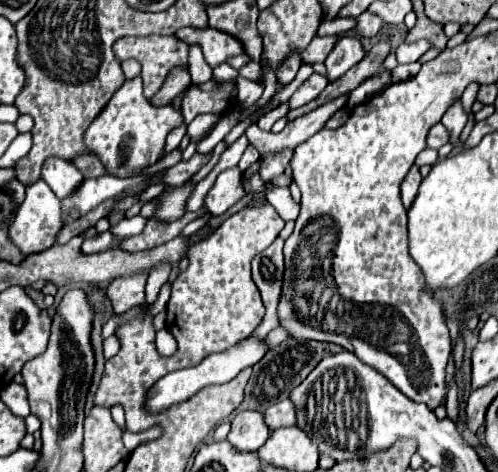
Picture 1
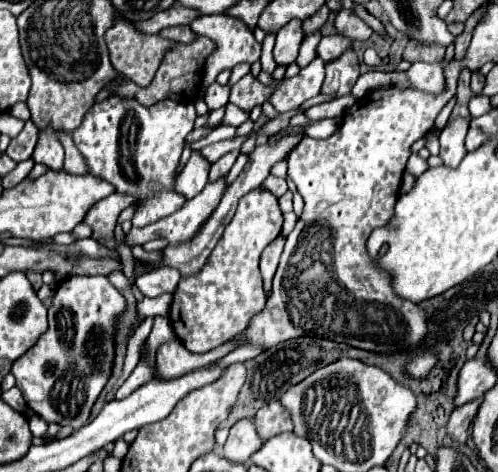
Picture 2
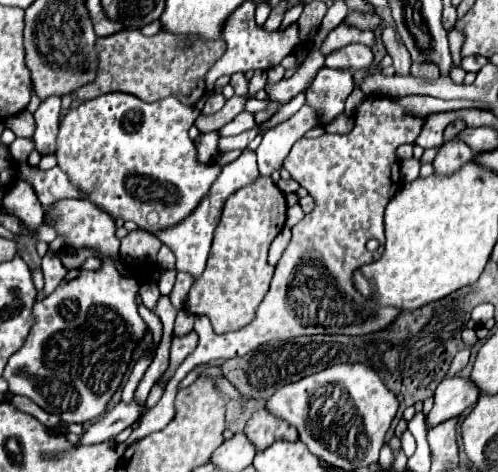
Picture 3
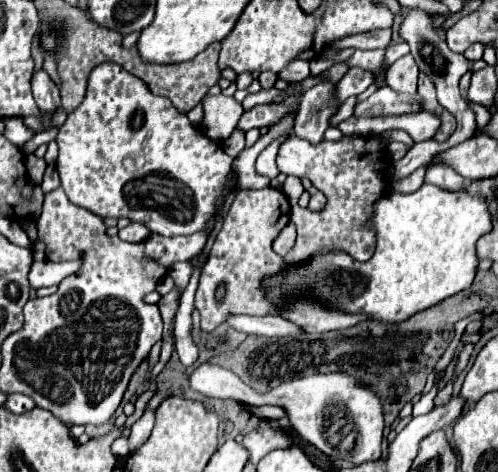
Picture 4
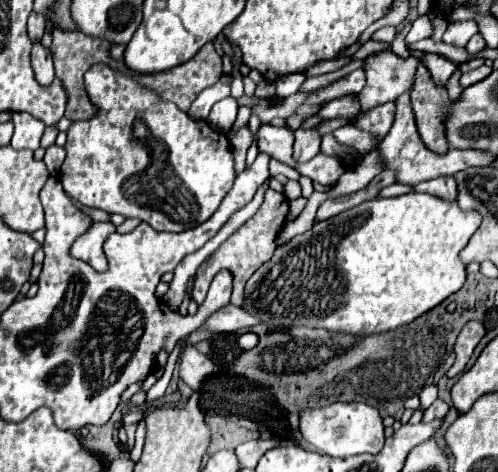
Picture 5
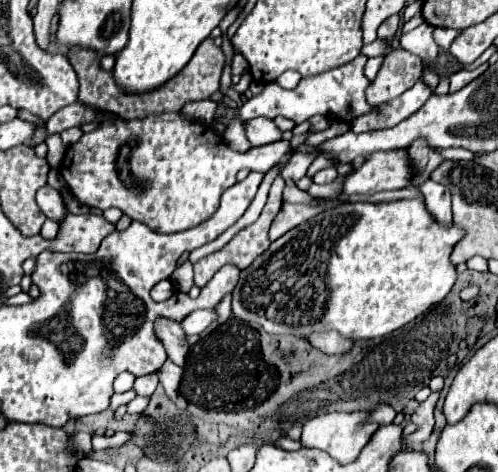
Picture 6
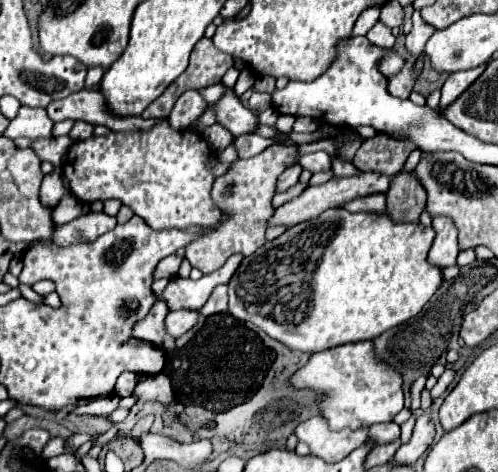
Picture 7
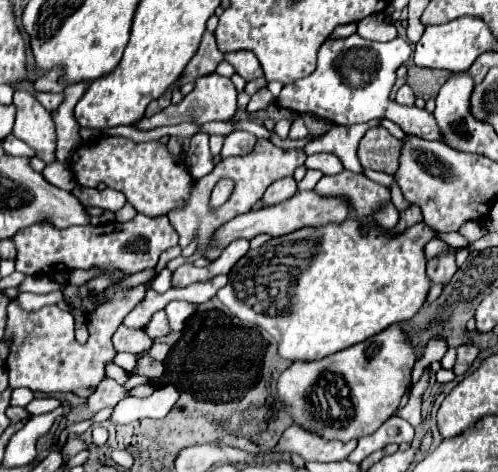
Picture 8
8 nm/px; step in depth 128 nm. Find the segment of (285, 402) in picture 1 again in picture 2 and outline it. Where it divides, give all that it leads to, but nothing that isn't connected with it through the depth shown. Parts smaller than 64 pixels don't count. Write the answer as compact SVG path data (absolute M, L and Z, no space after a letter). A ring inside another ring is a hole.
M270 400L266 406L262 406L254 416L254 424L262 440L282 432L292 432L292 420L280 400Z

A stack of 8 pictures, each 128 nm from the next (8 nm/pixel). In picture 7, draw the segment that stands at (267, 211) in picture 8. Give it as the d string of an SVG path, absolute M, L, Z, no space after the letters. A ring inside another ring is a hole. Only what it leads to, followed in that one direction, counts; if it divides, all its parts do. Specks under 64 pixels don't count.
M360 172L358 176L344 176L344 178L330 178L328 182L320 184L320 186L310 186L306 188L298 198L286 202L284 206L276 208L274 216L270 218L268 226L274 226L274 224L284 224L284 226L292 226L292 224L298 224L298 222L306 222L306 220L312 220L316 216L320 216L324 210L328 208L340 208L340 204L344 202L350 202L354 198L360 198L360 196L370 196L370 194L386 194L390 186L390 176L384 176L380 172Z

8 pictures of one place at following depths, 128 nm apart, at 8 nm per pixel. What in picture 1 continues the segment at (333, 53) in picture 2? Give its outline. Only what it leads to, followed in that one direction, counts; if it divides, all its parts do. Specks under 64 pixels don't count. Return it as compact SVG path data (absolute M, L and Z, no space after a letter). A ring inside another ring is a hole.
M314 36L312 42L308 44L308 48L300 54L302 58L302 64L316 64L316 62L324 62L326 56L330 54L330 50L334 48L336 44L336 36L326 36L326 38L320 38L320 36Z

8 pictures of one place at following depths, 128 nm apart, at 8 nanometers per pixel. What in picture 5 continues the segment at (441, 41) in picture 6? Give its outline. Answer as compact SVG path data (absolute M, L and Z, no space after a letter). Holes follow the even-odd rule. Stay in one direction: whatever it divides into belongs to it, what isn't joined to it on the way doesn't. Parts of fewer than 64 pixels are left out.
M474 20L468 22L450 22L442 40L454 46L466 46L468 40L478 32L478 24Z

